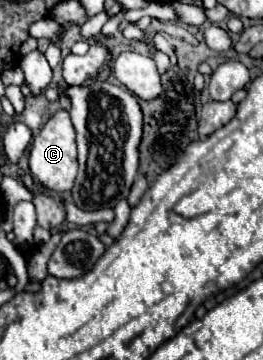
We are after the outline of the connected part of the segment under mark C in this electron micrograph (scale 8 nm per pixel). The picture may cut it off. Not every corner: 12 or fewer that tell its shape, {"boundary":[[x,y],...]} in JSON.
{"boundary":[[65,110],[33,138],[31,176],[69,192],[77,176],[75,130]]}

